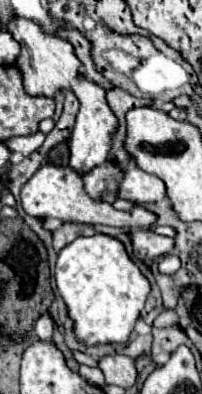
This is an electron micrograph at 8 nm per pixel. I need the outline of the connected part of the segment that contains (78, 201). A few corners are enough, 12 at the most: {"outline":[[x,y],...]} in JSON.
{"outline":[[42,165],[22,187],[28,215],[154,227],[158,215],[92,199],[70,165]]}

